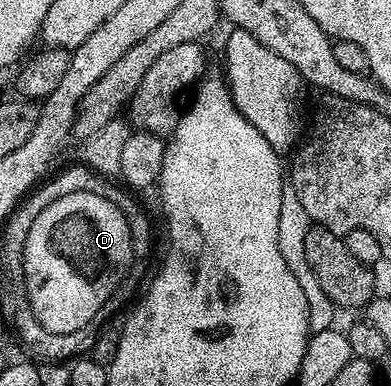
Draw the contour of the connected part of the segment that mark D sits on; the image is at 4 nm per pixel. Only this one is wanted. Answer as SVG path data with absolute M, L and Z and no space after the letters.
M71 192L71 196L59 196L59 200L55 200L55 204L43 208L43 212L39 212L39 216L35 216L35 220L31 224L31 232L27 232L27 244L23 252L23 268L25 269L25 292L29 297L31 312L35 314L39 324L43 324L43 328L47 328L47 332L66 334L88 326L98 317L104 302L111 297L113 290L130 273L130 266L133 265L133 262L133 241L129 231L129 221L125 219L123 212L119 212L119 208L115 208L115 204L111 204L111 200L107 200L103 196L95 196L95 192Z

